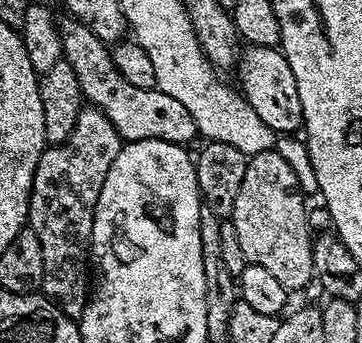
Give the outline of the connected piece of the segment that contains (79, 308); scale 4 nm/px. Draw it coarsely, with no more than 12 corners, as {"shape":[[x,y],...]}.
{"shape":[[86,105],[35,168],[28,229],[44,297],[91,286],[93,213],[123,140]]}

